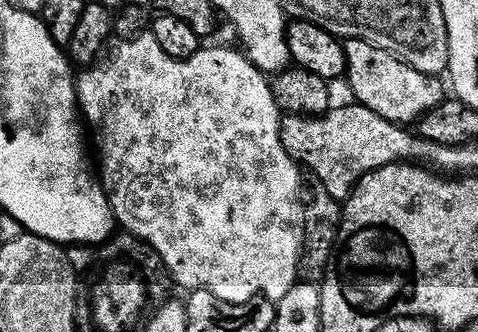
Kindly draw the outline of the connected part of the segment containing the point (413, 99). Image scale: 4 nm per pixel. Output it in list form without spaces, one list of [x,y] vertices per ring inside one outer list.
[[[345,38],[343,45],[348,66],[346,80],[348,79],[348,87],[352,90],[351,98],[366,105],[366,109],[374,109],[378,117],[386,117],[386,121],[391,123],[412,125],[421,115],[445,100],[446,87],[437,76],[422,73],[386,49],[375,47],[361,39]]]

